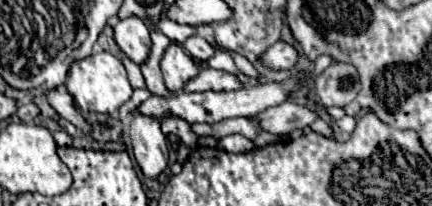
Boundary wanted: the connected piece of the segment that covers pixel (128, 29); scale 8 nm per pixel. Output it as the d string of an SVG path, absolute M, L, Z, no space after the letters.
M125 18L119 20L115 26L115 42L119 48L127 54L129 60L133 60L137 66L147 62L151 54L151 36L149 28L139 18Z

